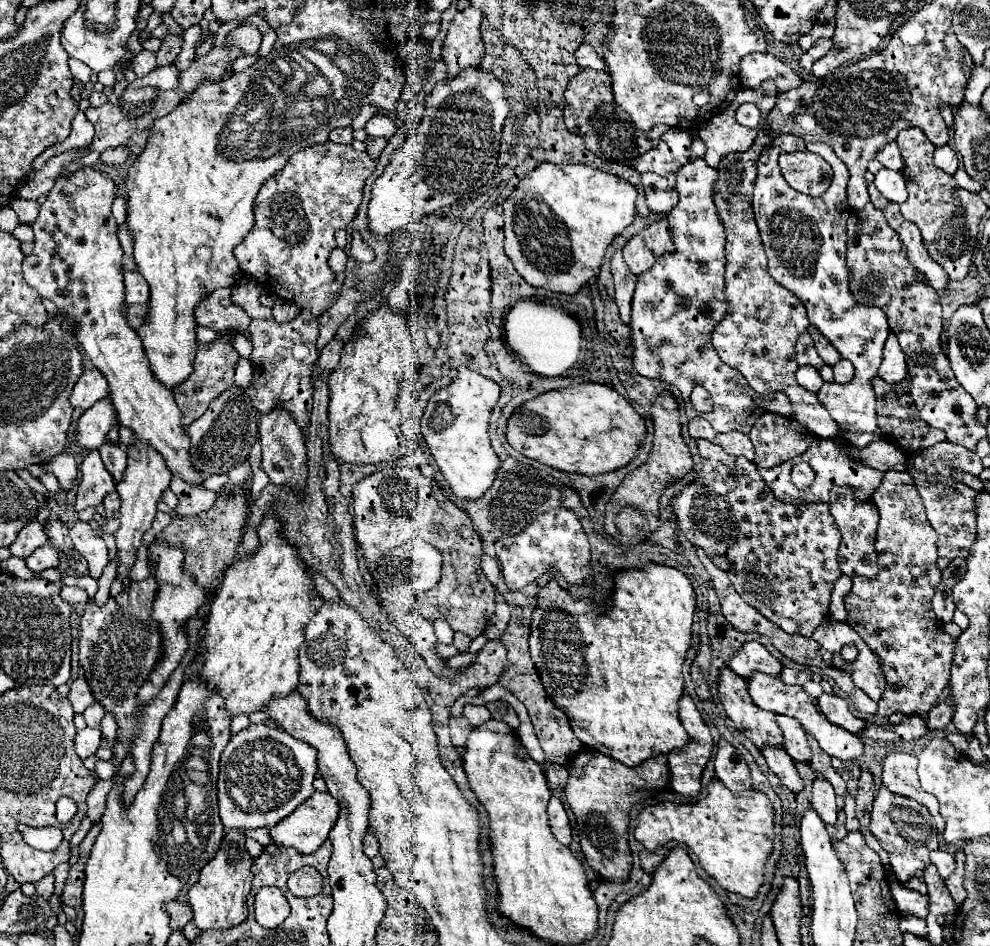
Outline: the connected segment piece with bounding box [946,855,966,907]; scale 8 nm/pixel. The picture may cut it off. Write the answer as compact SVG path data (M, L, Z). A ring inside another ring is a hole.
M956 855L956 869L952 871L952 875L946 879L946 887L954 897L954 903L960 907L960 903L964 901L964 855Z

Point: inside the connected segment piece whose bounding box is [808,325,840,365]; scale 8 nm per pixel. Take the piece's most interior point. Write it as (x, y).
(829, 355)

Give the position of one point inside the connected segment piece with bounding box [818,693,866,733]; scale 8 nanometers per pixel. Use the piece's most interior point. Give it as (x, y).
(835, 708)

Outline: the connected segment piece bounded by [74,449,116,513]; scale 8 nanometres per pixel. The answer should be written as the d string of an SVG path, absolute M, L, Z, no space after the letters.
M92 449L82 465L80 465L80 479L78 479L78 493L76 493L76 511L84 511L88 507L96 507L102 503L106 493L116 491L116 481L108 475L98 449Z

